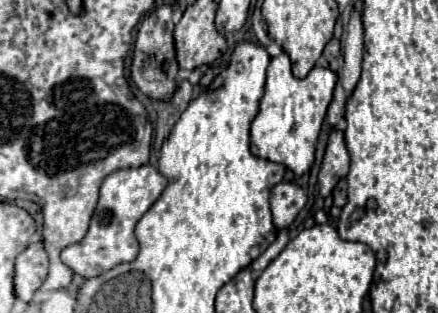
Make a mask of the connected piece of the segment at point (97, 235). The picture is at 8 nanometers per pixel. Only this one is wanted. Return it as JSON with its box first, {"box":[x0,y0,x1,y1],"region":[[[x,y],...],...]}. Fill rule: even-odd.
{"box":[61,164,169,278],"region":[[[145,164],[139,168],[123,168],[109,174],[101,184],[99,204],[91,218],[87,236],[81,242],[71,244],[61,252],[63,264],[67,264],[75,274],[83,278],[93,278],[111,270],[121,262],[133,262],[139,252],[139,244],[133,234],[135,224],[155,204],[155,200],[165,190],[167,182],[169,180],[151,164]],[[115,232],[117,232],[117,248],[115,248]]]}

